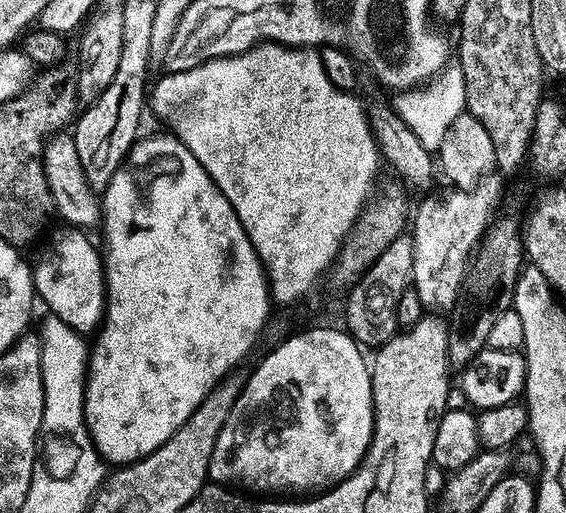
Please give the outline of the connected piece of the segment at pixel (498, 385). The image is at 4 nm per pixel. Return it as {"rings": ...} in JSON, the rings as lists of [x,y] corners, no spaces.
{"rings":[[[486,349],[475,359],[479,363],[479,375],[487,379],[483,383],[483,403],[491,403],[491,395],[495,395],[495,403],[499,408],[484,411],[478,416],[478,435],[480,446],[484,450],[501,451],[510,448],[521,435],[521,431],[528,426],[529,416],[524,406],[510,405],[515,398],[524,394],[527,385],[527,361],[522,354],[512,353],[509,351],[495,351]]]}

